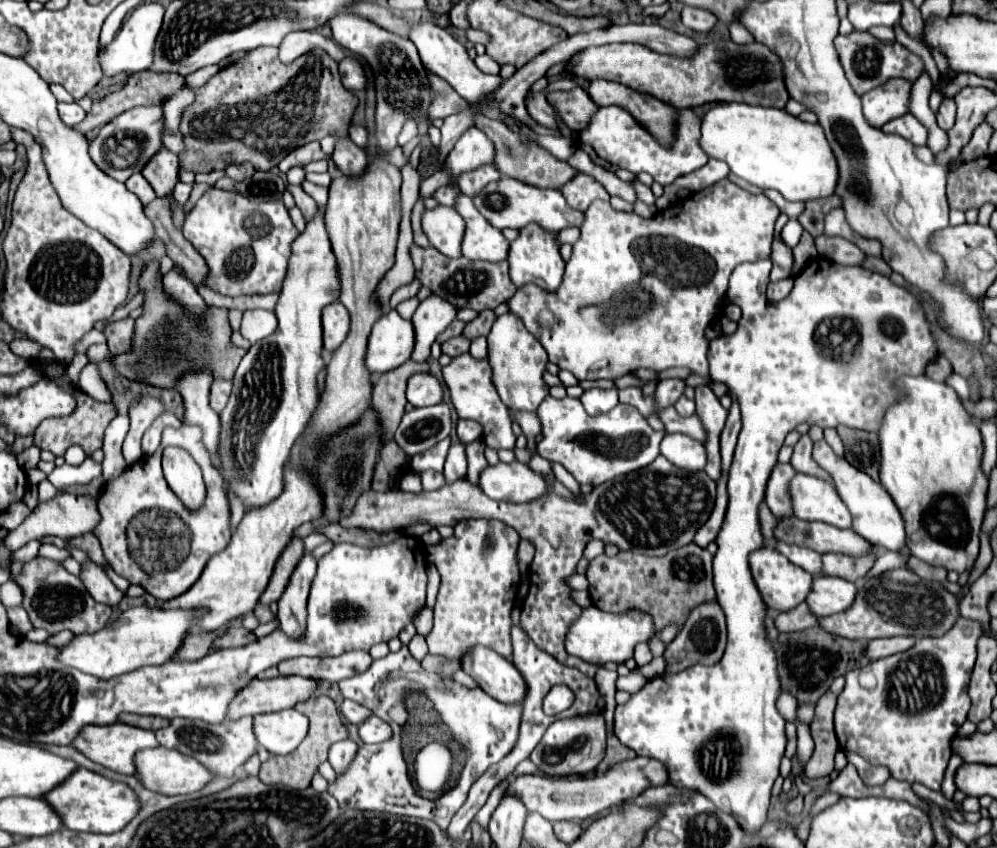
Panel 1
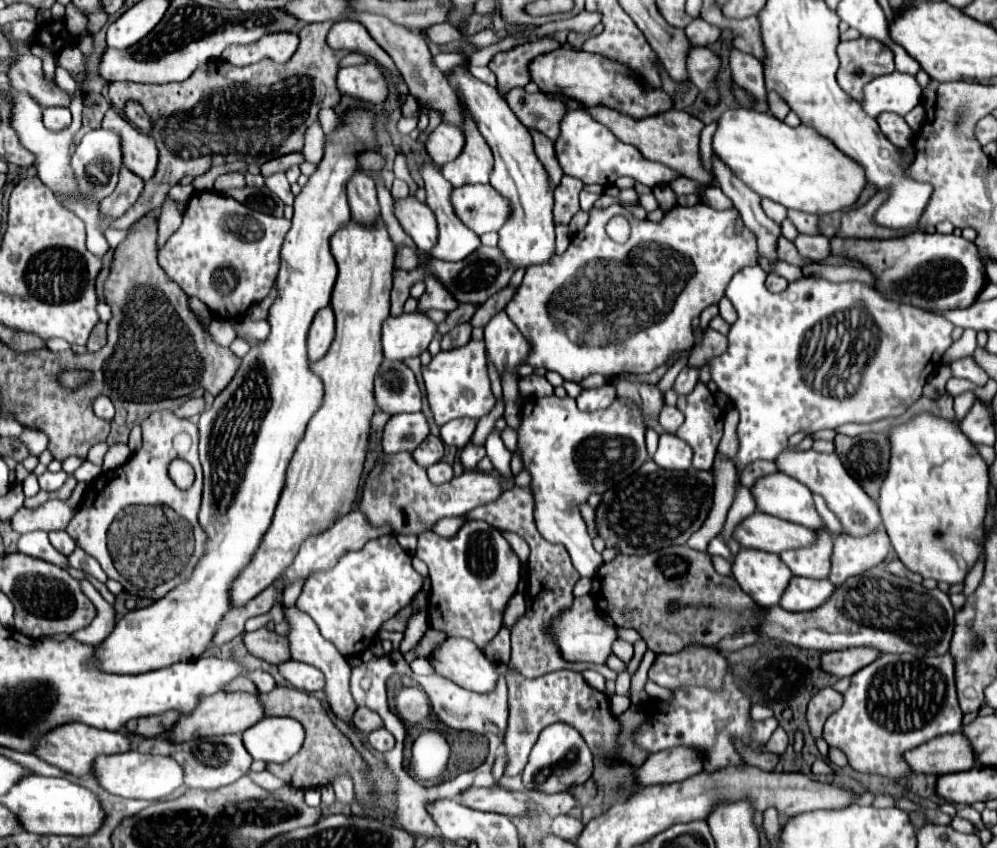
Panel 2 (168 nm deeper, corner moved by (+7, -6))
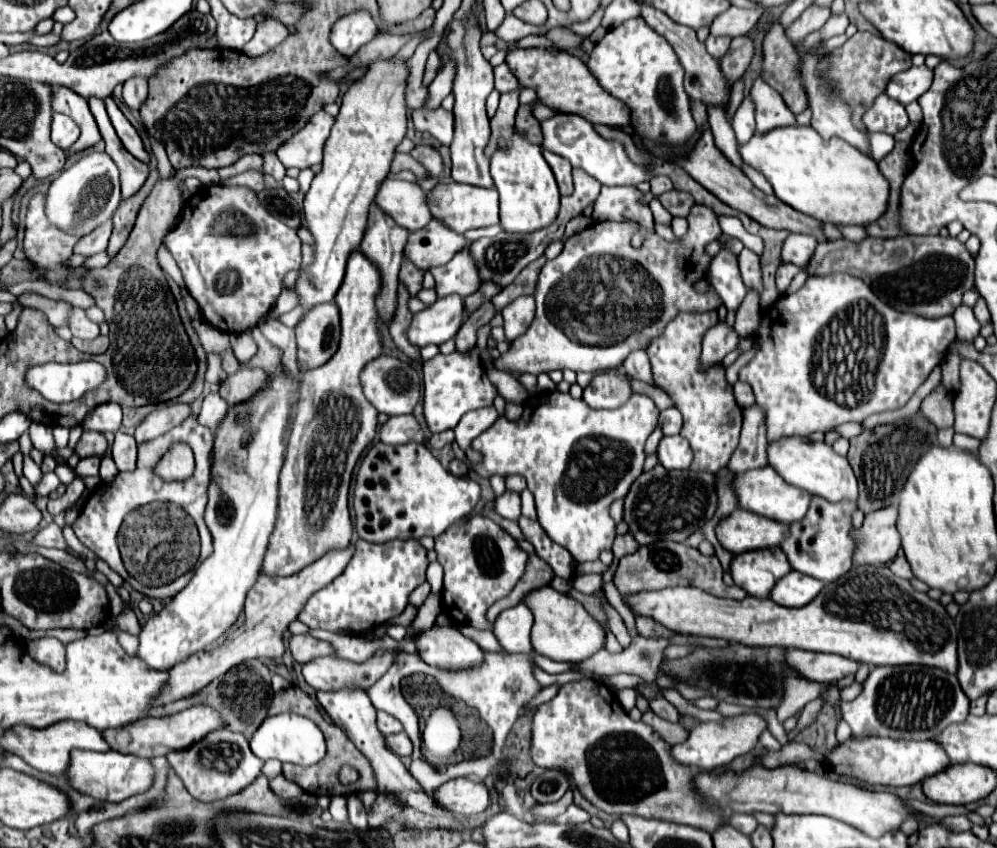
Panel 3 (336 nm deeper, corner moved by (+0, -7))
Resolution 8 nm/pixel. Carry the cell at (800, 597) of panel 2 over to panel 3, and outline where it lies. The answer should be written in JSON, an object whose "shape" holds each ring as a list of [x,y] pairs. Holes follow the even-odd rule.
{"shape":[[[790,571],[784,579],[780,579],[780,583],[776,583],[770,599],[782,607],[804,607],[822,591],[822,587],[822,581],[816,581],[798,571]]]}

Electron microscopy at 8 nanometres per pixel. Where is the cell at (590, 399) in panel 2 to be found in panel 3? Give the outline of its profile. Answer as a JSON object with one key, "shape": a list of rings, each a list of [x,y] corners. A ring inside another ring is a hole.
{"shape":[[[614,373],[598,375],[590,381],[590,385],[584,389],[584,401],[592,409],[616,409],[622,403],[628,401],[632,389],[628,379],[618,377]]]}

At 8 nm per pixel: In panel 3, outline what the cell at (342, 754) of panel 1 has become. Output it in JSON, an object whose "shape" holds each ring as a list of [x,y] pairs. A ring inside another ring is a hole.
{"shape":[[[348,795],[348,817],[350,817],[350,823],[356,829],[360,829],[360,831],[366,831],[368,829],[366,809],[364,809],[360,797],[356,797],[356,795]]]}

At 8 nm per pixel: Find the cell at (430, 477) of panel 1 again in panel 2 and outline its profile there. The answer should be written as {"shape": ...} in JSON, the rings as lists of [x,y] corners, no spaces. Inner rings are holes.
{"shape":[[[437,462],[437,464],[427,468],[427,474],[429,474],[429,480],[433,484],[443,484],[443,482],[449,482],[453,478],[453,468],[445,462]]]}

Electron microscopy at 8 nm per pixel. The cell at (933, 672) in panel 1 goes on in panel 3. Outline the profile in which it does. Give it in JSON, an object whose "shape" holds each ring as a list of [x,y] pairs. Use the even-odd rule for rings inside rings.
{"shape":[[[898,665],[898,667],[872,667],[868,679],[864,681],[862,693],[850,701],[842,703],[842,719],[850,725],[854,739],[866,739],[866,737],[890,737],[890,739],[934,739],[950,727],[952,723],[964,723],[968,717],[970,701],[960,689],[960,683],[956,675],[936,669],[936,667],[924,667],[924,665]]]}

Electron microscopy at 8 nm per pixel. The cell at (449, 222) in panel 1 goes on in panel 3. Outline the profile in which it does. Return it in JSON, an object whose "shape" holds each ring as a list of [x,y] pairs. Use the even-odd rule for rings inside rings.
{"shape":[[[384,179],[376,193],[376,203],[392,215],[392,219],[412,231],[424,229],[432,221],[432,211],[426,203],[426,193],[416,185],[408,181],[398,179]]]}

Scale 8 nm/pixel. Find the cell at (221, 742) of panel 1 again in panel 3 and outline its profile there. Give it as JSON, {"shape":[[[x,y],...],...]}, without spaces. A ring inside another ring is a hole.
{"shape":[[[228,729],[214,731],[212,735],[206,735],[202,741],[194,743],[188,749],[172,751],[166,755],[166,759],[172,765],[172,769],[176,771],[176,775],[182,779],[182,783],[186,785],[190,795],[204,803],[220,801],[220,799],[226,799],[228,795],[238,793],[240,789],[250,785],[260,775],[260,769],[264,765],[250,751],[248,739],[244,735],[240,735],[236,731],[228,731]]]}

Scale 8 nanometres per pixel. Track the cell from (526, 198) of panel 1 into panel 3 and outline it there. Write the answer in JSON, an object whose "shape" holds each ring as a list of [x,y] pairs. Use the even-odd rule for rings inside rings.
{"shape":[[[438,183],[428,193],[428,205],[432,215],[442,219],[456,233],[498,225],[498,191],[494,187],[484,189],[484,187],[462,185],[462,183]]]}

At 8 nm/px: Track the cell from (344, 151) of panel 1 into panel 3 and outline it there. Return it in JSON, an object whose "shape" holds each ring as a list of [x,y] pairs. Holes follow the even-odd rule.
{"shape":[[[372,203],[370,205],[370,211],[368,211],[368,227],[366,227],[366,233],[364,233],[360,251],[370,261],[374,261],[378,265],[378,269],[380,269],[380,273],[384,277],[382,279],[382,291],[380,291],[380,297],[376,299],[376,305],[380,307],[386,325],[388,325],[394,309],[396,309],[396,285],[398,285],[398,271],[400,271],[400,263],[402,263],[406,239],[408,239],[408,231],[404,227],[400,227],[398,223],[394,223],[388,213],[380,211],[380,207],[376,203]]]}

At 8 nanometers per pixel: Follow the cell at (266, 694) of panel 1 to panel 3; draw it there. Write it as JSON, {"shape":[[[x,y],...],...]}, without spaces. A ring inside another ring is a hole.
{"shape":[[[194,705],[186,711],[180,711],[176,715],[170,717],[160,717],[160,719],[152,719],[152,717],[144,717],[136,723],[130,723],[128,727],[118,727],[118,729],[108,729],[102,731],[104,739],[108,743],[112,743],[112,749],[120,751],[120,753],[132,753],[138,757],[158,757],[158,755],[166,755],[170,751],[178,751],[178,749],[186,749],[192,743],[198,743],[200,739],[204,739],[204,735],[222,729],[224,721],[220,719],[220,713],[214,707],[208,705]]]}

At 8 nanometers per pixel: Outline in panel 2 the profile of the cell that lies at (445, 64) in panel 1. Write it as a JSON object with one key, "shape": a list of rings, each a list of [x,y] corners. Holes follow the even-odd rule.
{"shape":[[[453,68],[451,80],[459,88],[467,110],[473,114],[473,120],[479,126],[479,132],[493,150],[493,172],[489,184],[499,194],[505,194],[505,198],[511,202],[511,214],[507,218],[509,222],[505,222],[499,230],[499,246],[503,254],[515,268],[529,268],[533,264],[549,262],[549,258],[555,254],[553,188],[549,184],[545,168],[533,152],[529,130],[521,126],[507,102],[497,98],[497,90],[493,86],[483,84],[471,72],[461,68]]]}

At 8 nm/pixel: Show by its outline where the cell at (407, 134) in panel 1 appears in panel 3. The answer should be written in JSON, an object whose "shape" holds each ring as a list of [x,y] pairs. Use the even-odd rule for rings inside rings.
{"shape":[[[446,63],[428,87],[428,103],[424,103],[424,109],[440,107],[442,99],[448,97],[452,91],[452,79],[454,79],[454,67],[452,67],[452,63]]]}

